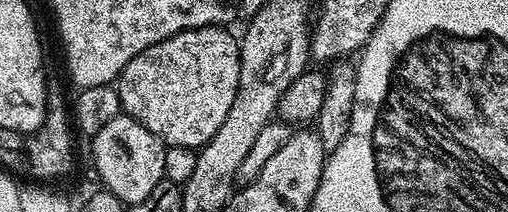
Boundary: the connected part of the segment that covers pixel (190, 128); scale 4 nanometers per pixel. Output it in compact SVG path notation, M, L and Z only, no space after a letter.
M217 25L186 29L141 51L141 55L133 58L117 78L122 112L141 122L154 137L167 145L193 150L206 145L213 135L217 135L221 123L225 123L225 115L229 115L229 107L233 107L239 86L239 41L231 31Z

